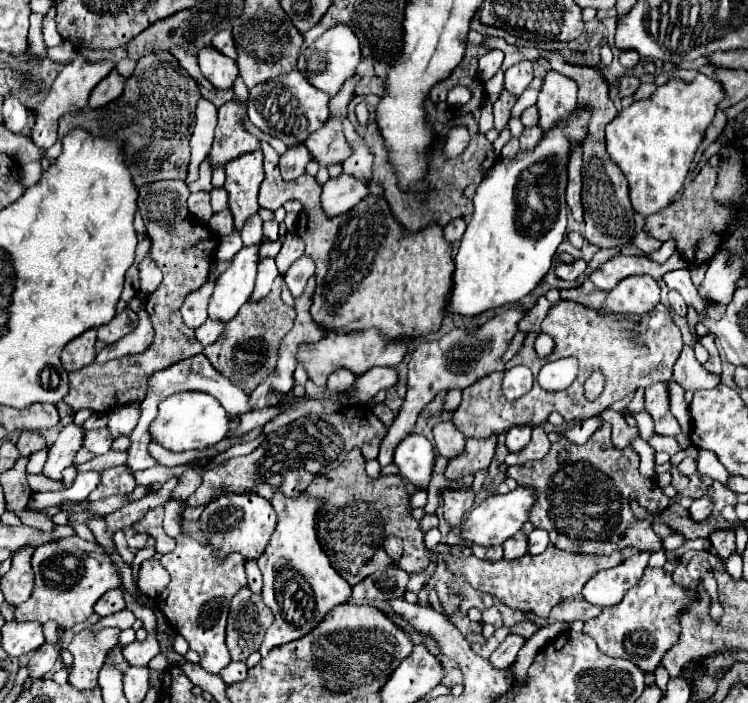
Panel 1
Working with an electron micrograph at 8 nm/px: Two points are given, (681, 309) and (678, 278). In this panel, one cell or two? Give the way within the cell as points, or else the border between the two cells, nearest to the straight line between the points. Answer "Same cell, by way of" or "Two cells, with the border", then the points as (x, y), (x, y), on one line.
Two cells, with the border (669, 290), (677, 290), (685, 299), (688, 307)

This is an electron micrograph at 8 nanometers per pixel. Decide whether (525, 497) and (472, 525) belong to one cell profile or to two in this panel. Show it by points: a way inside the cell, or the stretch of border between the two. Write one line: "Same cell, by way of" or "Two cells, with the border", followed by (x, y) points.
Same cell, by way of (500, 517)

